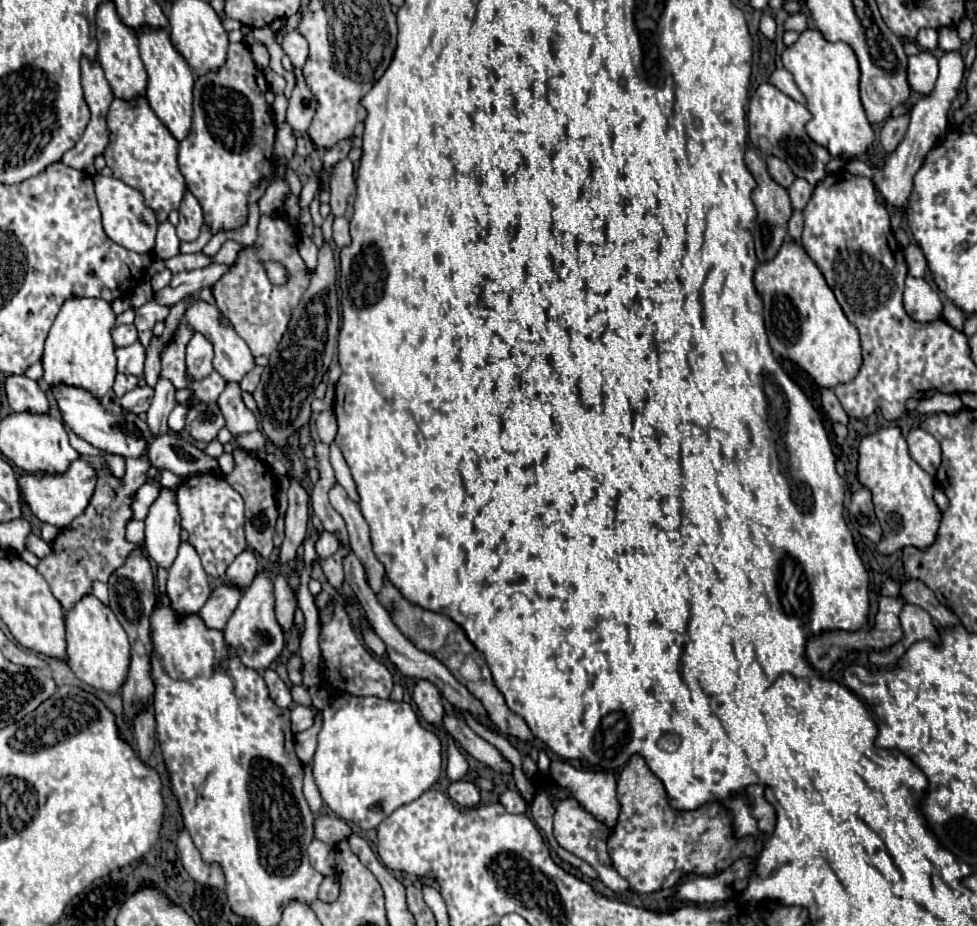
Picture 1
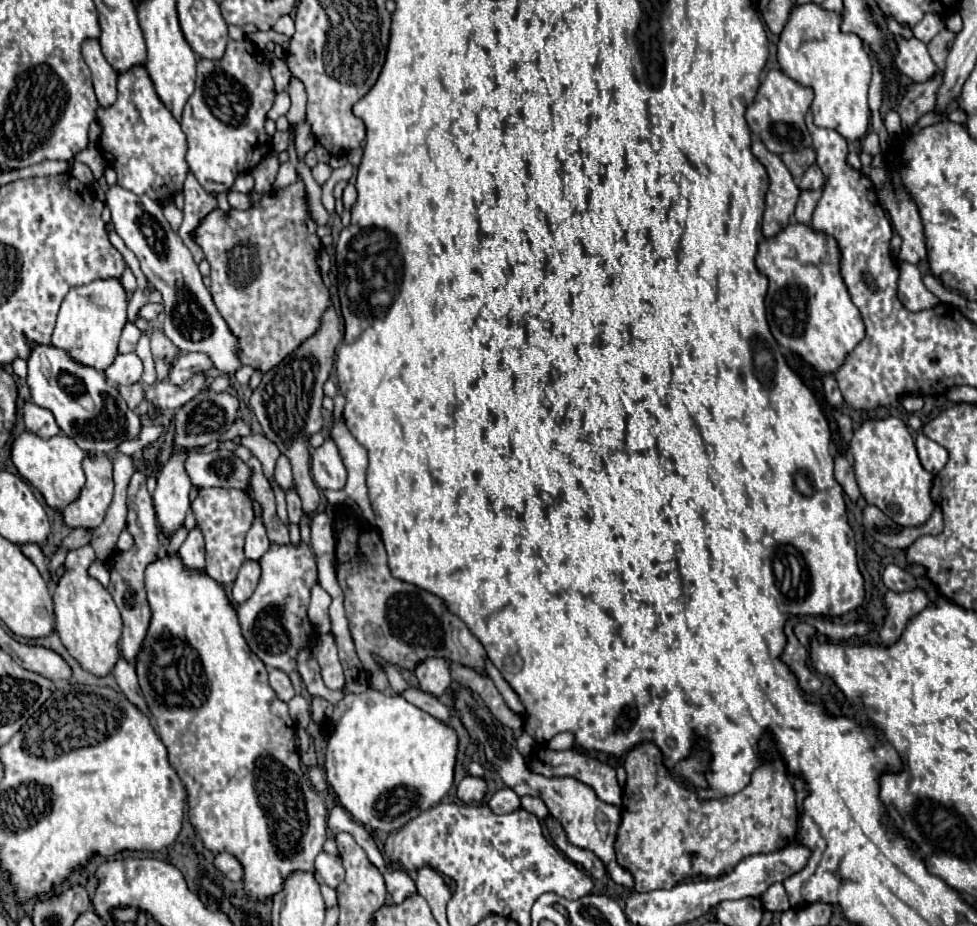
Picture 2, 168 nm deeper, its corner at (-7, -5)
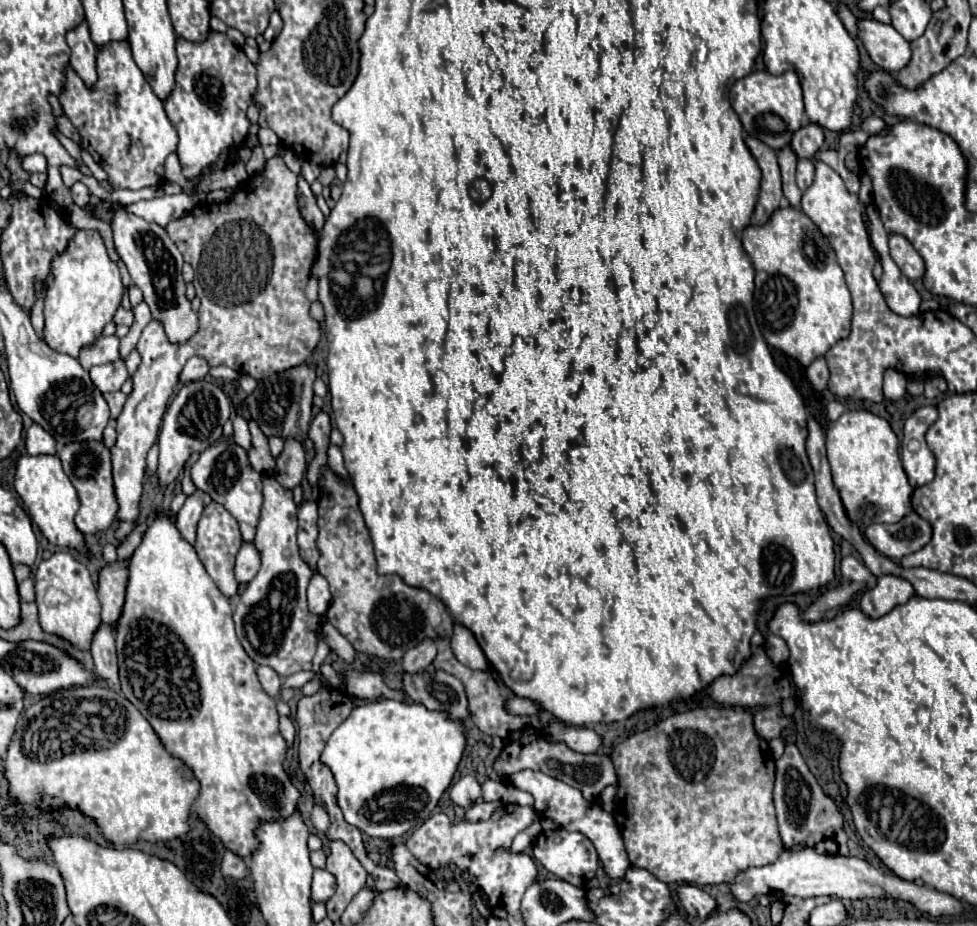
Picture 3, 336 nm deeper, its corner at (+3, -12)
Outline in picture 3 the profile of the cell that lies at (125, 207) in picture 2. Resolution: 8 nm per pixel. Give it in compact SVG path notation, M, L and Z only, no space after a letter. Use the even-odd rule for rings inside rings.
M116 212L112 220L114 232L114 246L122 256L132 282L142 290L144 302L150 306L152 316L164 324L164 330L170 342L186 342L196 332L196 312L190 308L190 302L184 296L184 280L182 280L182 254L178 252L176 244L168 238L166 230L154 222L146 222L140 216Z

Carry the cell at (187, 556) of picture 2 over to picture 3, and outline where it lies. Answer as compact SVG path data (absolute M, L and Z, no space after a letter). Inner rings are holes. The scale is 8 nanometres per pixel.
M196 490L192 496L186 498L184 506L180 508L180 512L178 512L178 516L176 516L180 534L182 534L188 542L192 542L192 544L194 544L194 540L196 540L196 524L198 524L200 516L202 516L204 506L210 504L210 502L212 502L212 498L210 498L206 492Z

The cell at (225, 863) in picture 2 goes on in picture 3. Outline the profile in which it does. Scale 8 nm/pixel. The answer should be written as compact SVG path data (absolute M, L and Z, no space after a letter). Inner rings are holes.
M226 850L224 854L224 860L222 860L222 870L224 874L228 874L230 878L244 878L248 876L248 866L246 866L246 860L230 850Z

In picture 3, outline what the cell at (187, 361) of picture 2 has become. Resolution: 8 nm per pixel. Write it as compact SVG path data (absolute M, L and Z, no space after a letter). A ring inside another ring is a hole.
M192 356L192 358L186 362L186 366L184 366L182 374L180 374L180 382L184 384L184 382L192 382L192 380L206 378L208 368L210 368L210 366L208 366L208 362L206 362L204 358L200 358L200 356Z

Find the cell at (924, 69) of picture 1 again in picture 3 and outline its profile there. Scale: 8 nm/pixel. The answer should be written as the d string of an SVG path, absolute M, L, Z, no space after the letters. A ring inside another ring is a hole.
M858 18L858 38L878 68L898 72L908 62L910 44L890 26L874 18Z

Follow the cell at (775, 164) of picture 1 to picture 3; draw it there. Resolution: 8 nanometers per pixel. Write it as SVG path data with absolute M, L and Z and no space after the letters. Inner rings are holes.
M806 124L792 136L792 150L798 158L812 158L824 142L824 130L818 124Z

